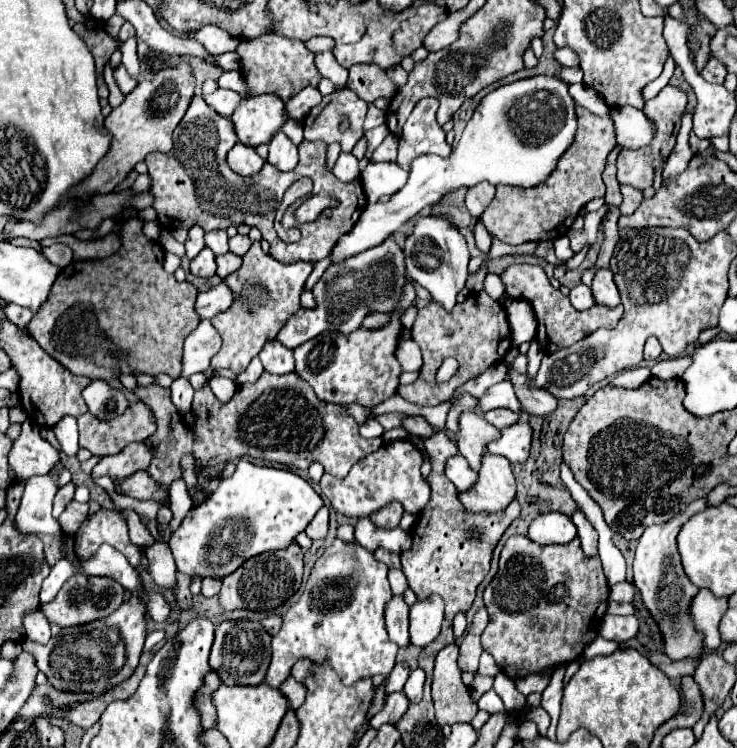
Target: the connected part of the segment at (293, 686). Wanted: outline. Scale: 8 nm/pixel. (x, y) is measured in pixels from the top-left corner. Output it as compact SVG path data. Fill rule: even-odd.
M291 676L281 684L279 692L289 700L291 708L299 708L305 700L305 686L301 682L297 682L295 678L291 678Z

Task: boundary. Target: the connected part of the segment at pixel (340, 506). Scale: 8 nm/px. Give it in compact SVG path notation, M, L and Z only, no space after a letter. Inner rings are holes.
M409 440L389 442L383 444L377 452L357 462L345 478L323 474L319 484L321 484L321 492L329 498L335 512L347 518L371 516L377 508L387 506L391 500L401 502L407 512L417 514L429 502L429 492L431 492L429 484L423 480L419 472L421 464L423 464L423 454Z

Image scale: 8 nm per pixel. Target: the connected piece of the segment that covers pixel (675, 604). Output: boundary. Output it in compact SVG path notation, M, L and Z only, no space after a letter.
M695 500L693 504L689 504L689 508L685 508L685 512L673 516L673 520L653 526L653 528L647 528L645 534L637 542L637 552L635 552L635 560L633 560L633 584L641 594L643 606L649 610L651 618L657 622L659 632L663 636L665 654L671 660L685 660L685 658L699 660L703 656L705 636L701 636L701 632L697 632L697 628L693 626L693 620L691 620L691 600L699 592L699 588L695 584L691 584L691 580L685 576L675 538L677 538L681 526L693 514L697 514L705 508L707 508L705 500Z

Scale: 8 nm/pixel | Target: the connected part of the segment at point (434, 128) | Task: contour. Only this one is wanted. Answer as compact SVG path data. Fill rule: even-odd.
M423 98L415 104L399 136L399 156L395 162L401 168L409 170L411 160L419 154L437 154L443 158L451 154L451 146L445 142L445 132L435 120L437 108L439 102L435 98Z

